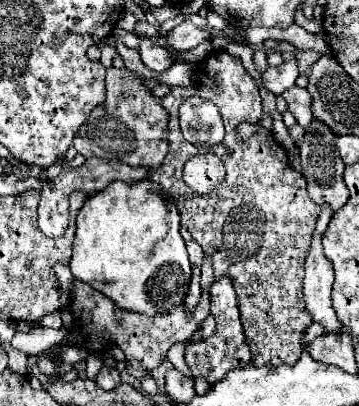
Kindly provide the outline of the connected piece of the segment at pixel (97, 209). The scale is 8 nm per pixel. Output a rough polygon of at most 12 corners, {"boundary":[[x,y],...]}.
{"boundary":[[151,180],[77,214],[77,280],[147,316],[183,302],[179,210]]}

